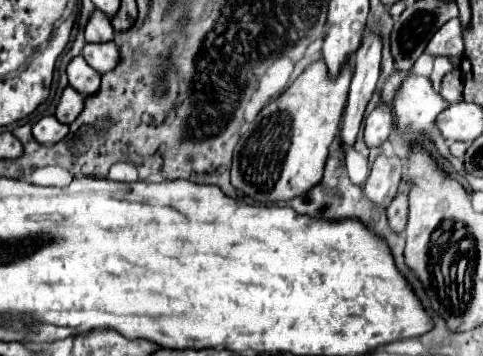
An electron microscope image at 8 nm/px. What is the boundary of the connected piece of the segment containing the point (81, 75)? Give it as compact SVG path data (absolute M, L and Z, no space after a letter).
M82 56L74 58L66 66L66 76L70 86L84 96L90 96L100 88L100 74L94 68L90 68Z

